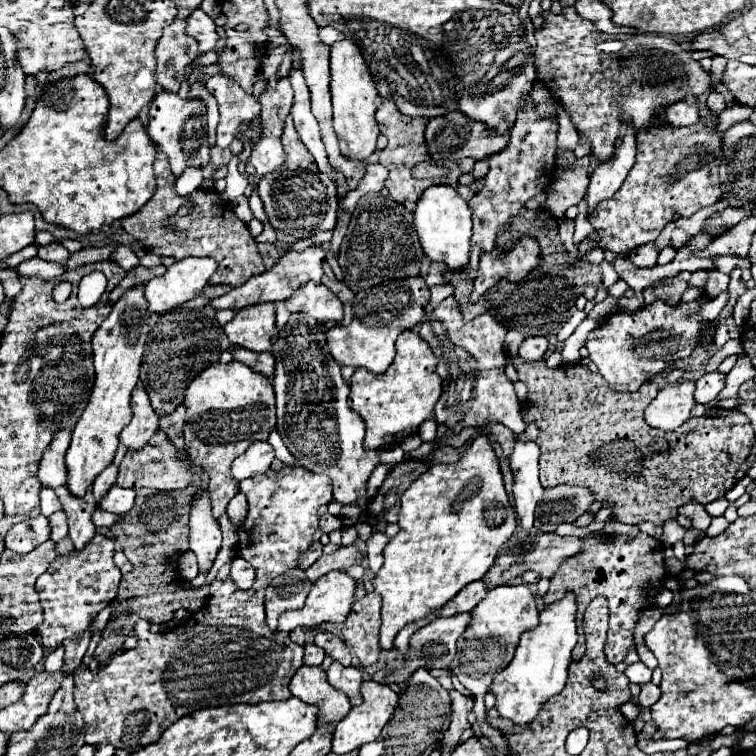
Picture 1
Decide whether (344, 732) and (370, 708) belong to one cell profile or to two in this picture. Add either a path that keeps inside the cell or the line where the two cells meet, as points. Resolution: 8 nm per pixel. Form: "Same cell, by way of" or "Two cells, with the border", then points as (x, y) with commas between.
Same cell, by way of (355, 711)

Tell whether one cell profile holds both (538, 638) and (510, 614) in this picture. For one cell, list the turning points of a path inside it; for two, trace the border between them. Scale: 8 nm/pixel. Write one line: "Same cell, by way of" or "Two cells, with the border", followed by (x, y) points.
Two cells, with the border (489, 690), (494, 676), (513, 660), (521, 635), (536, 629), (537, 625), (539, 625), (540, 609)

